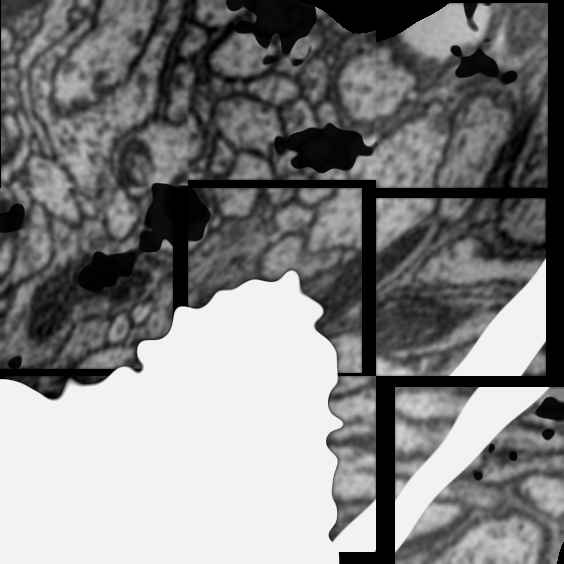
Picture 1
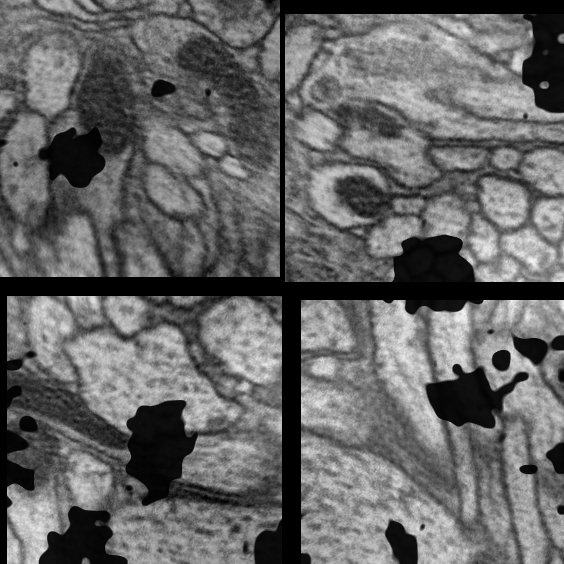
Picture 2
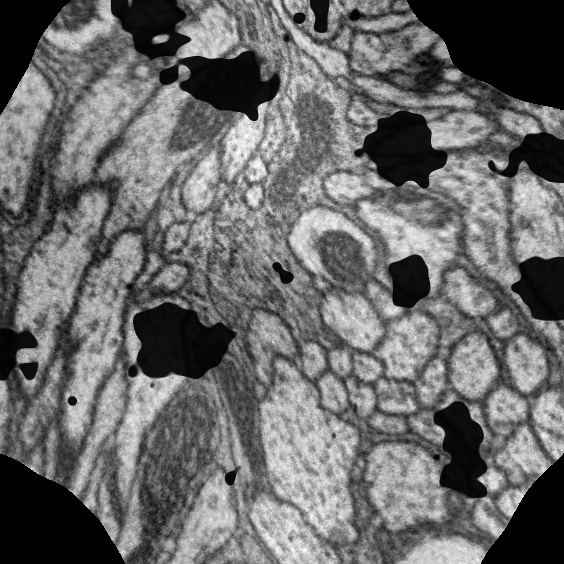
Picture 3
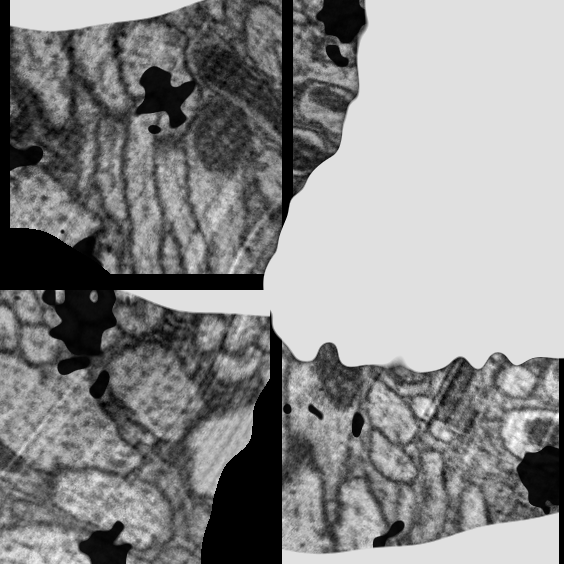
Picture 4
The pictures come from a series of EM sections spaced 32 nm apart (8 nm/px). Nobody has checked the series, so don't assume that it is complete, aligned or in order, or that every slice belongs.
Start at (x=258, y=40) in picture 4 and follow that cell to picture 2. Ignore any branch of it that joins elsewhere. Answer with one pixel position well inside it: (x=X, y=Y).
(x=46, y=326)

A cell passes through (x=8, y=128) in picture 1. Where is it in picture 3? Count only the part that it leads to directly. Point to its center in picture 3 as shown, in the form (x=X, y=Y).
(x=519, y=124)

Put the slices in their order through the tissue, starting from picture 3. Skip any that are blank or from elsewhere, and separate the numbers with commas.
3, 1, 2, 4

